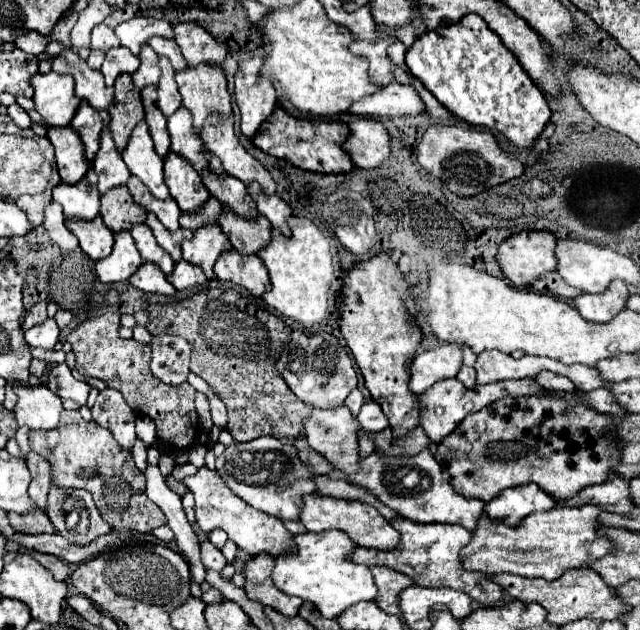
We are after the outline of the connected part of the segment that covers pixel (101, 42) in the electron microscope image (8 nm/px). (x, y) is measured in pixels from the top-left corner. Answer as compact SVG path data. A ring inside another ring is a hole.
M105 23L97 25L91 31L91 49L101 49L101 51L109 51L113 47L119 47L119 39L115 37L113 29L107 27Z

